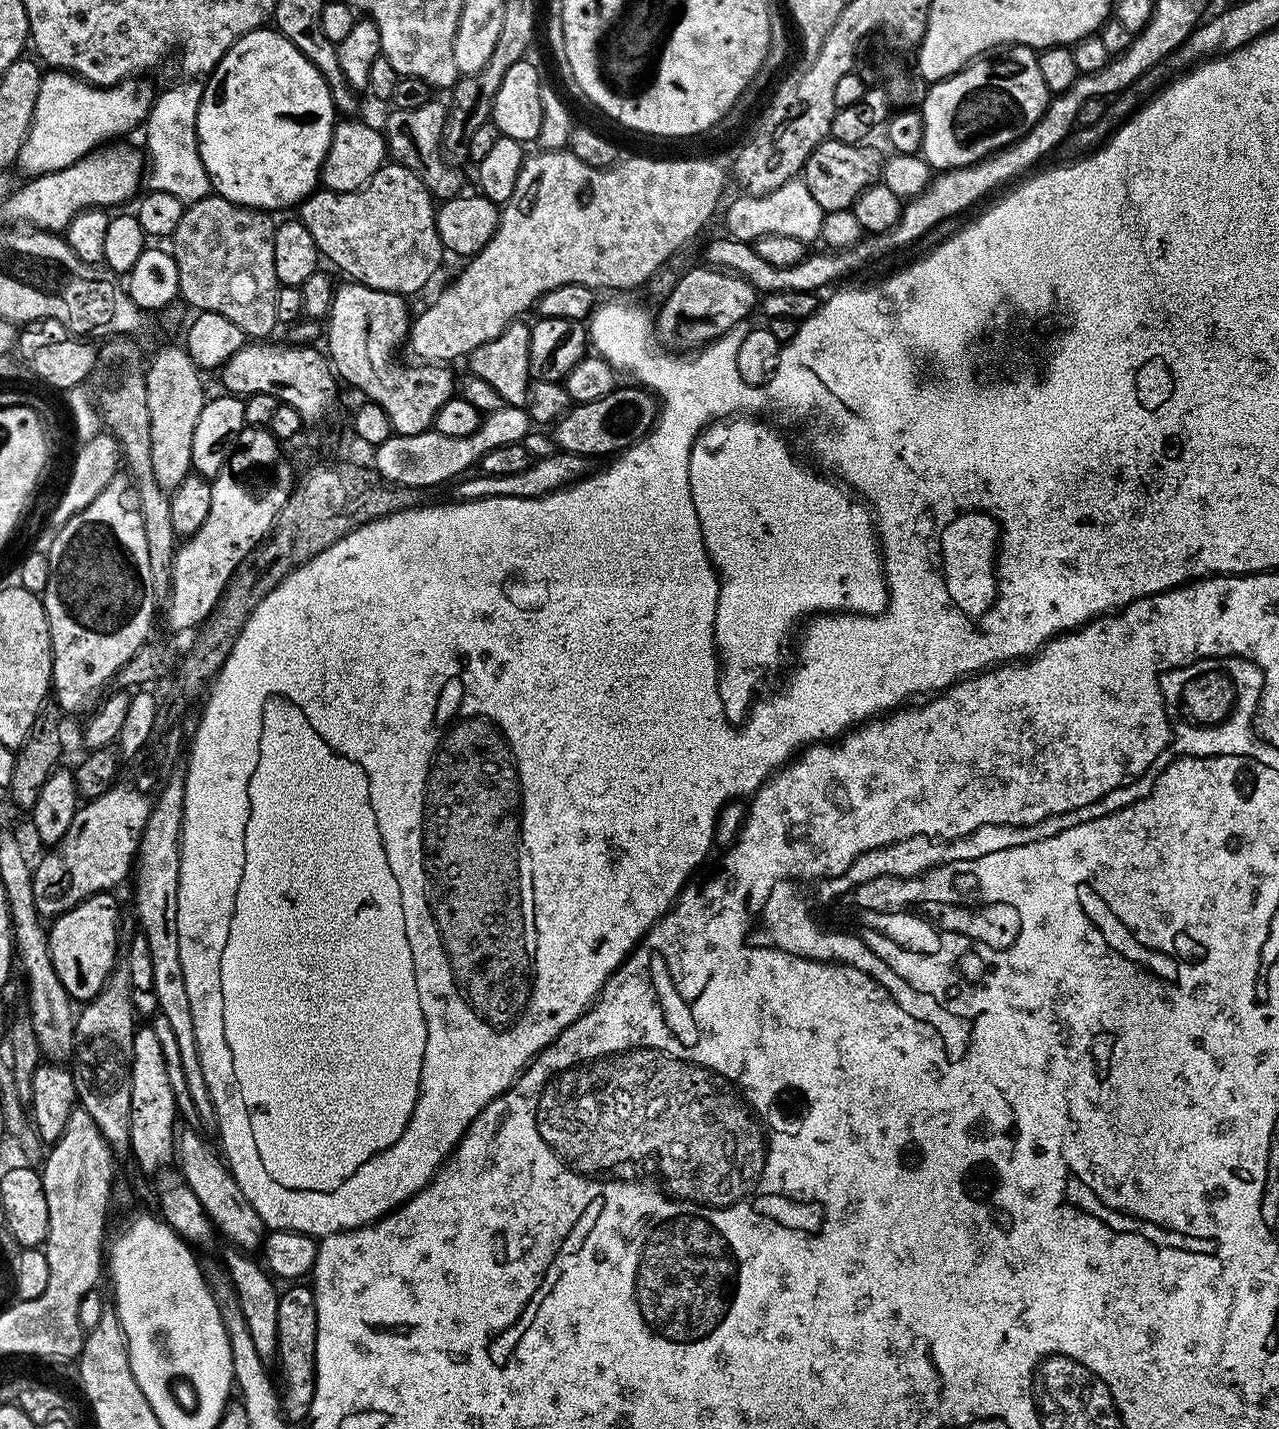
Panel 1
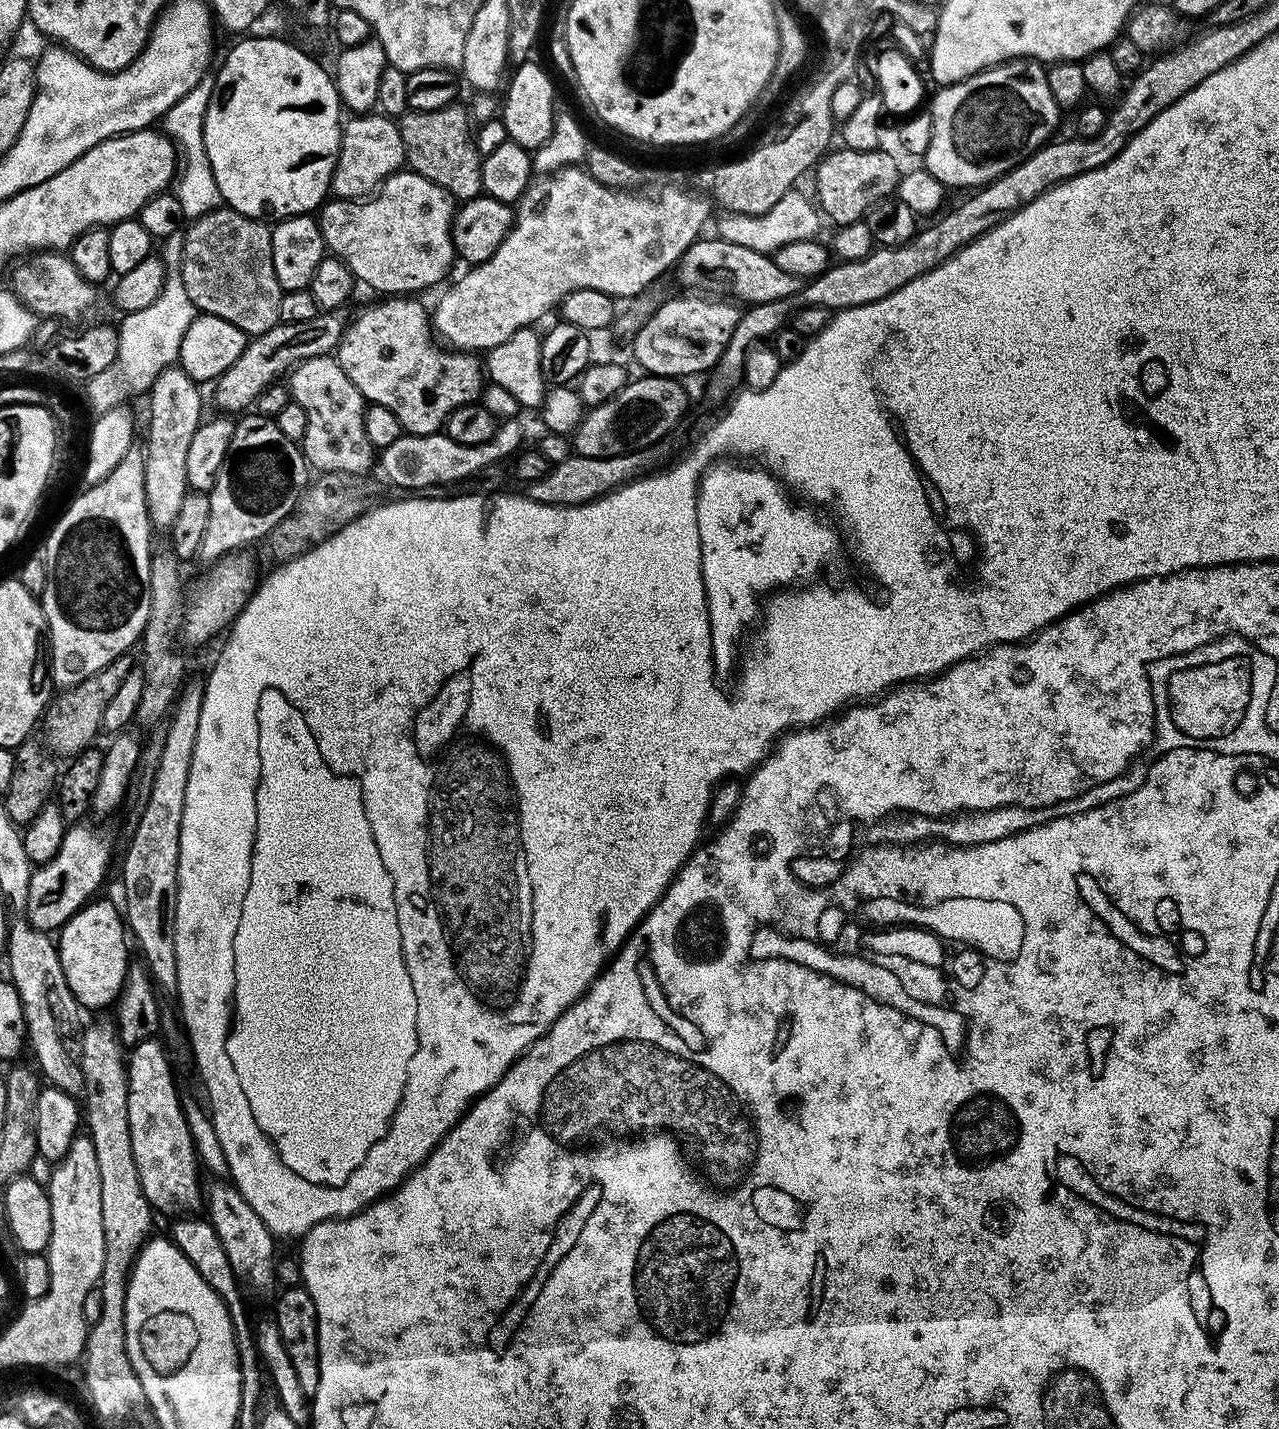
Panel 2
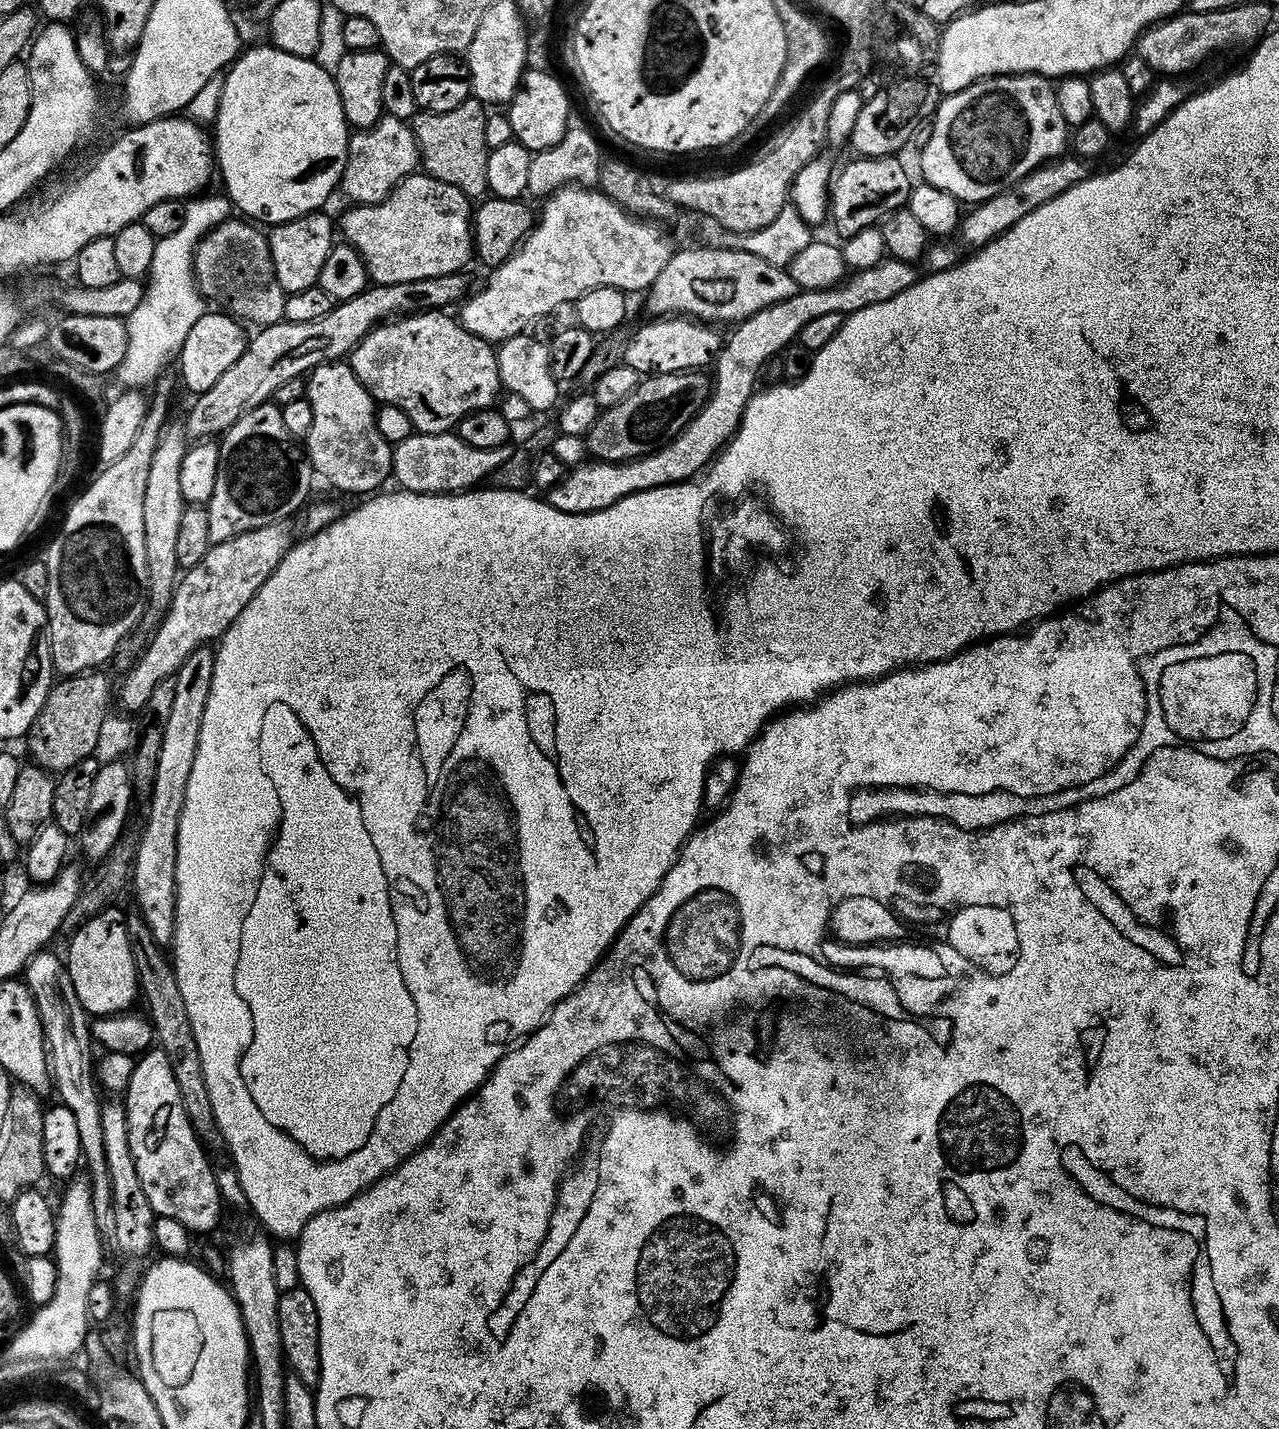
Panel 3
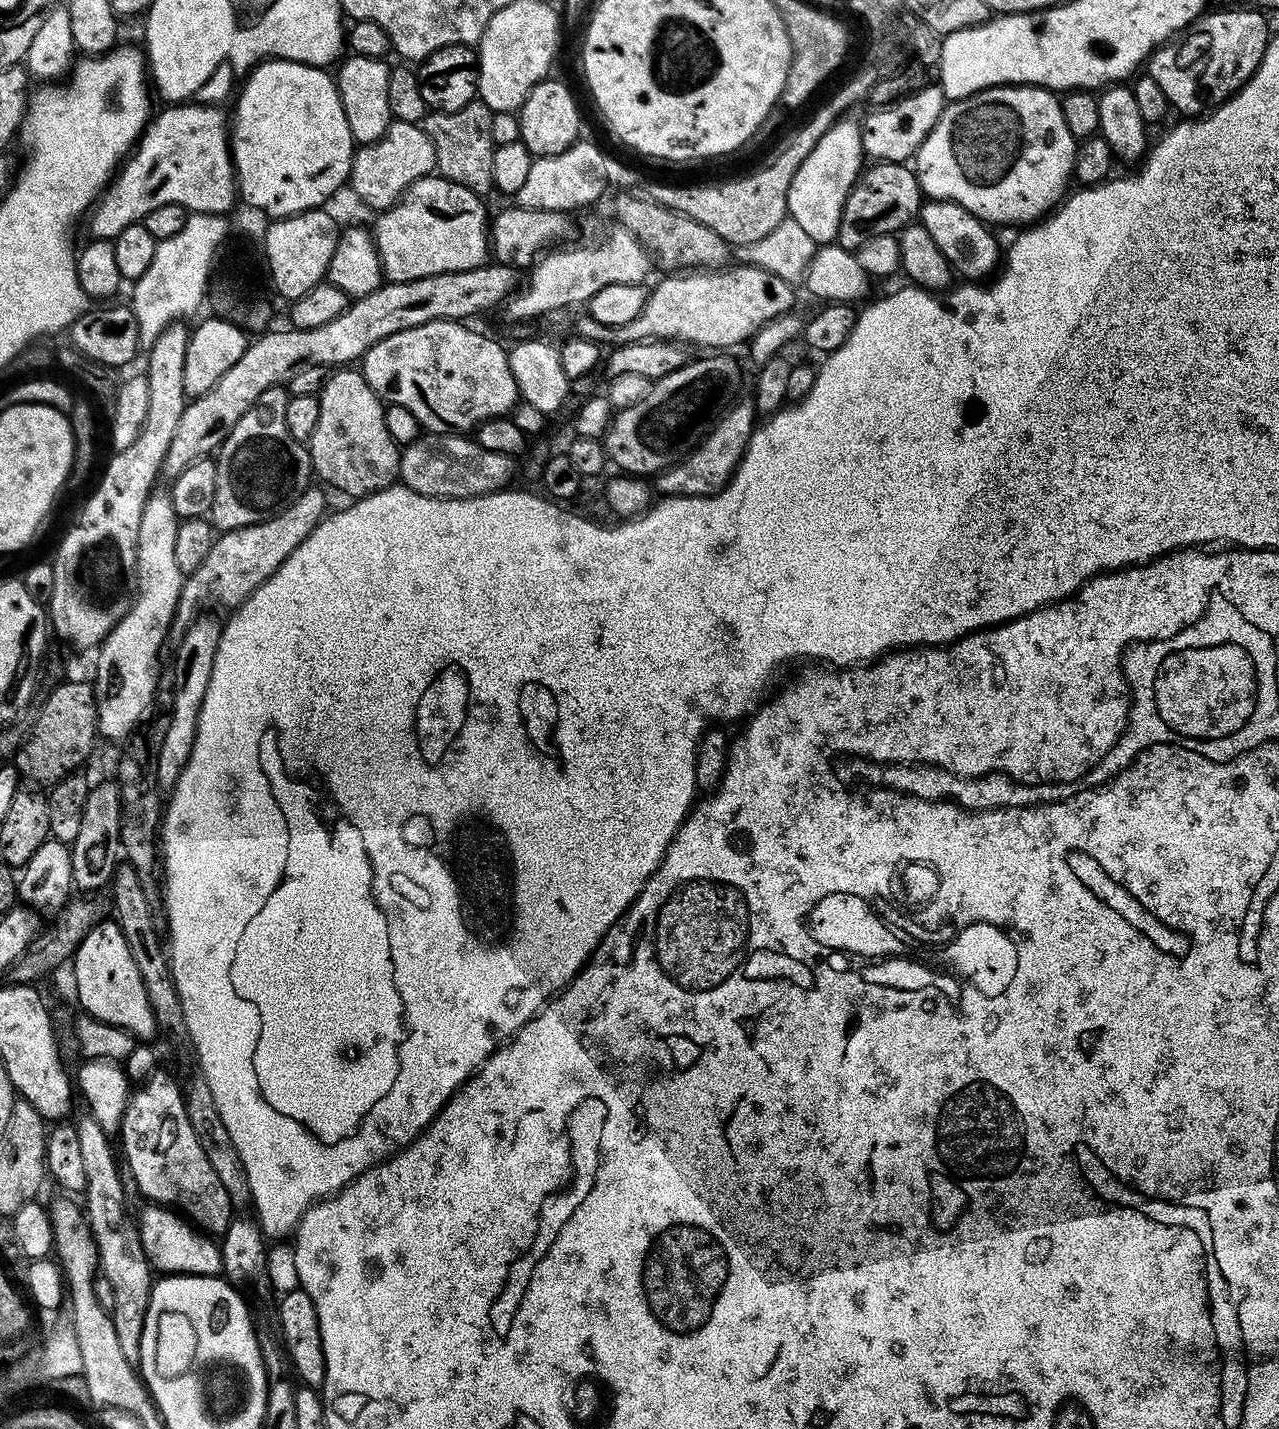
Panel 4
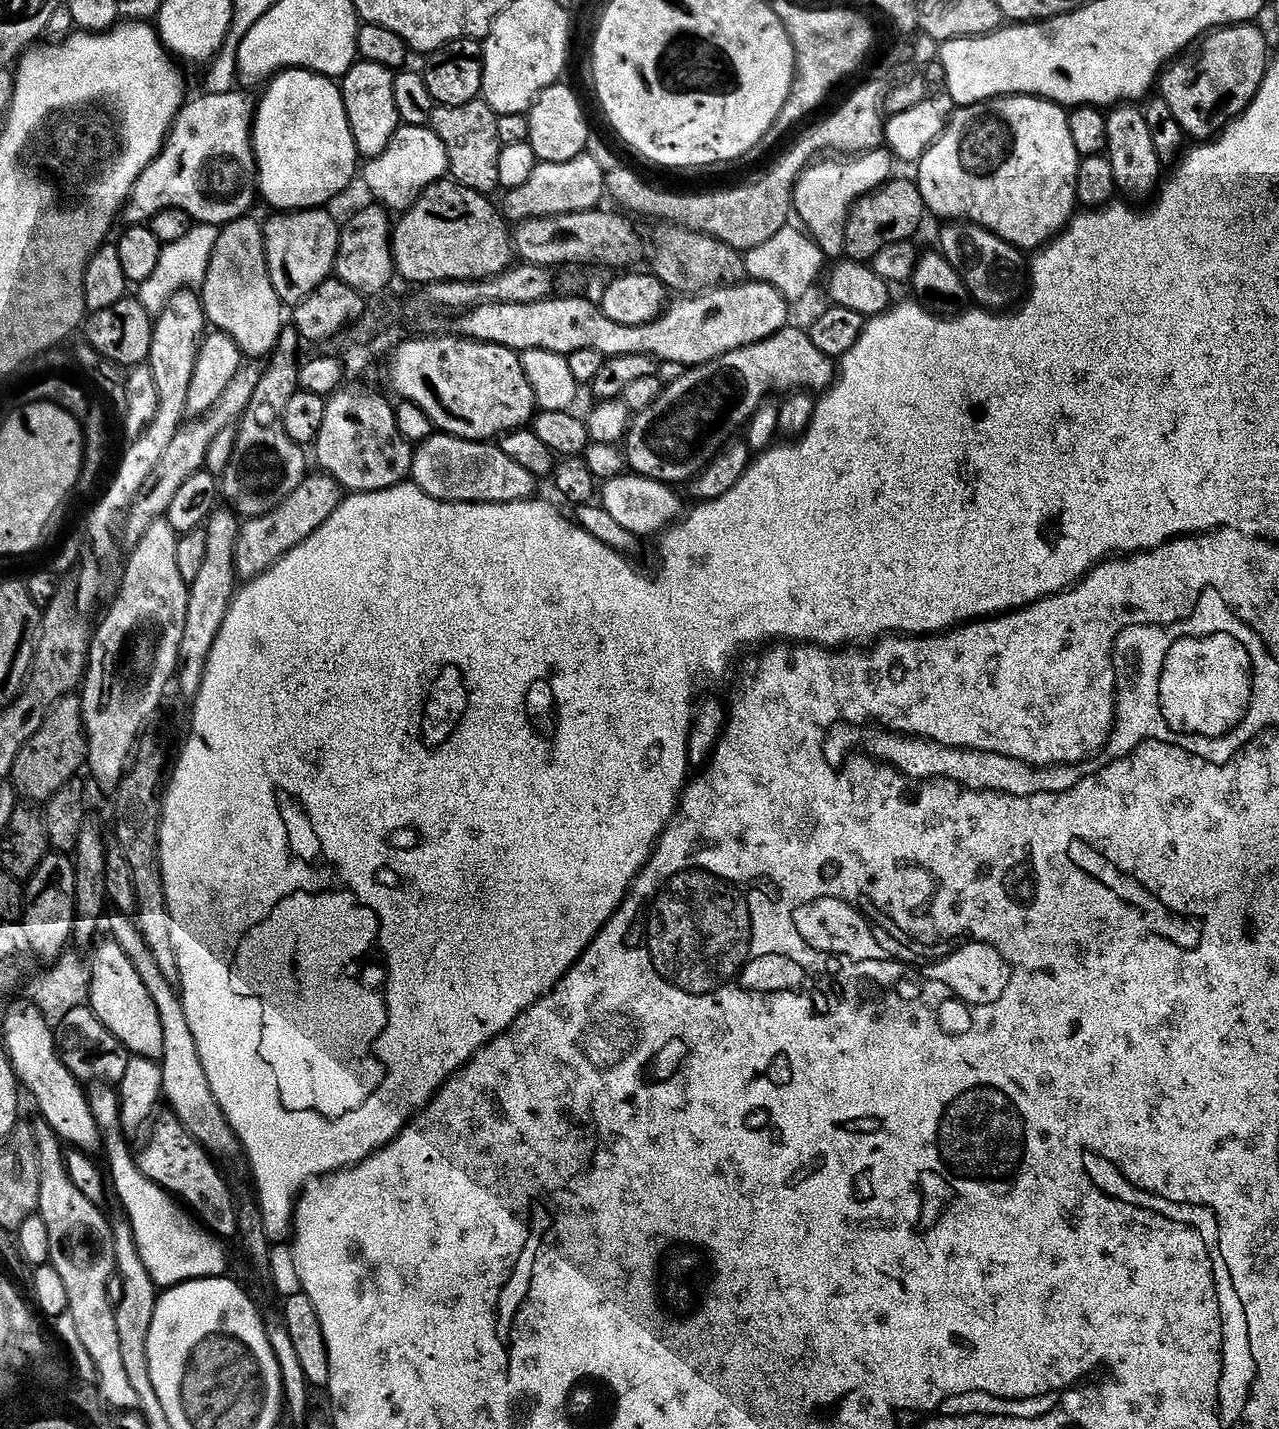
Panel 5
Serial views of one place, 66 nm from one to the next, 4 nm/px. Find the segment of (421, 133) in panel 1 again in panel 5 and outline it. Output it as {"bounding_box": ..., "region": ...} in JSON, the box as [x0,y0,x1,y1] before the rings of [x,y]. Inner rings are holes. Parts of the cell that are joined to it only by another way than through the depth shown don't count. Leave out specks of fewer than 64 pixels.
{"bounding_box":[430,98,500,194],"region":[[[482,98],[462,102],[462,106],[436,106],[432,110],[430,126],[442,138],[448,159],[447,175],[470,190],[492,194],[500,188],[498,182],[498,113]]]}

